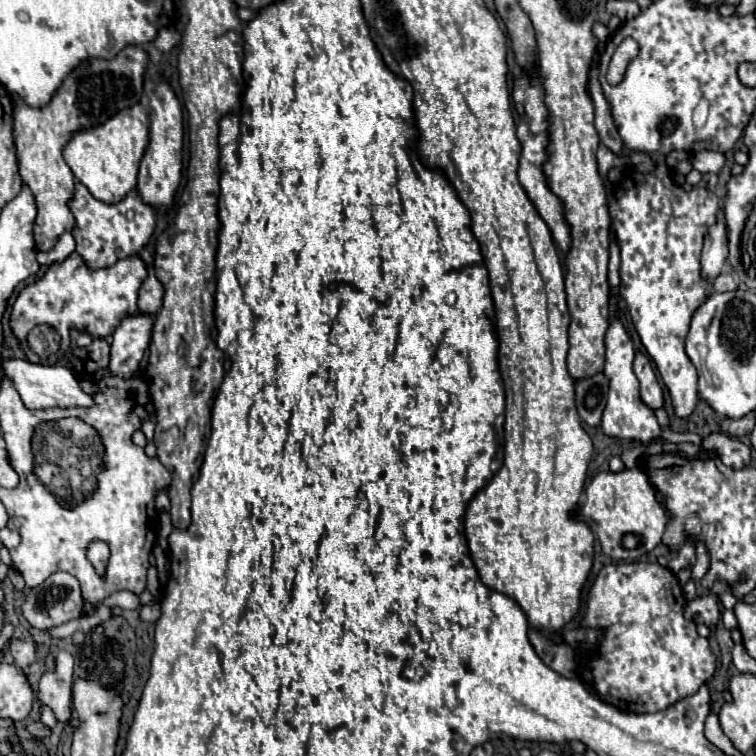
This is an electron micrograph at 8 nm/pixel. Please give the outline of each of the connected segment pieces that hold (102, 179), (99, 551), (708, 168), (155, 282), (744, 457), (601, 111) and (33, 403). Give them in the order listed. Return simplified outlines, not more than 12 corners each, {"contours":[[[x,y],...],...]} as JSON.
{"contours":[[[141,105],[81,131],[63,149],[107,203],[137,187],[149,145]],[[91,543],[87,557],[97,573],[105,573],[105,559],[109,557],[107,545]],[[693,153],[691,163],[701,173],[719,173],[725,155]],[[149,267],[139,289],[139,311],[155,315],[165,287]],[[711,433],[703,449],[727,467],[749,465],[749,447],[725,433]],[[597,65],[589,73],[595,103],[595,129],[603,145],[621,153],[621,137],[613,125],[609,103],[601,93]],[[3,359],[29,409],[89,407],[67,367]]]}

